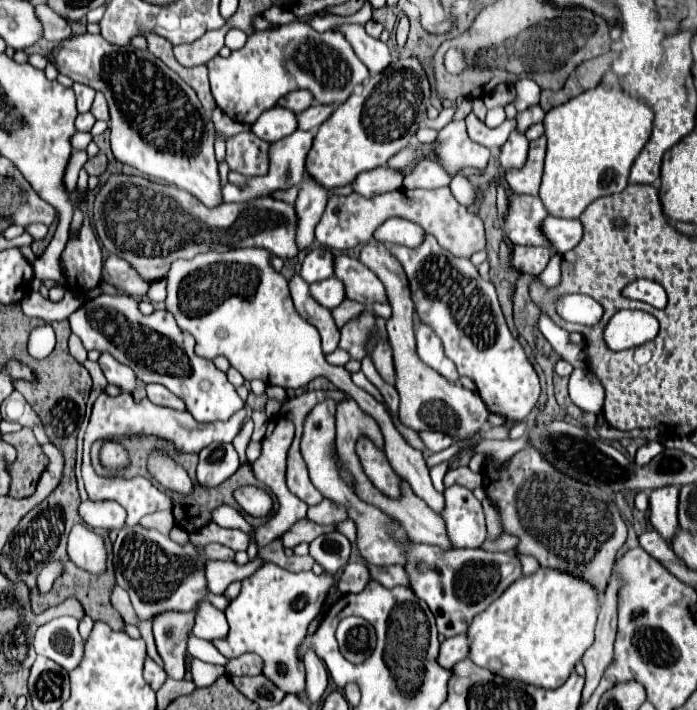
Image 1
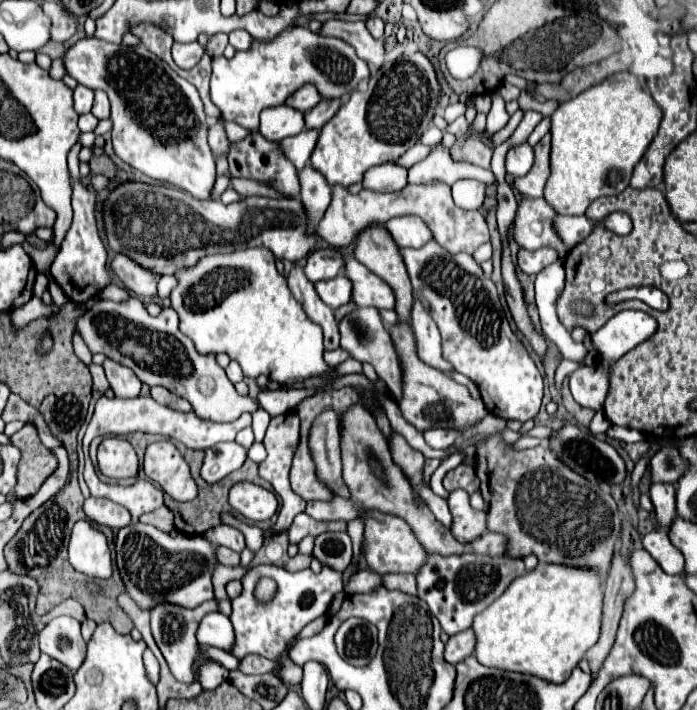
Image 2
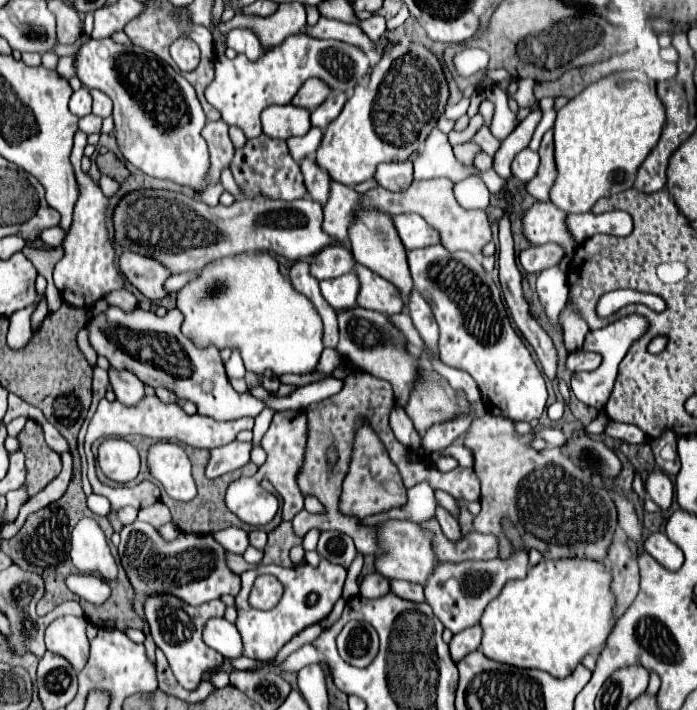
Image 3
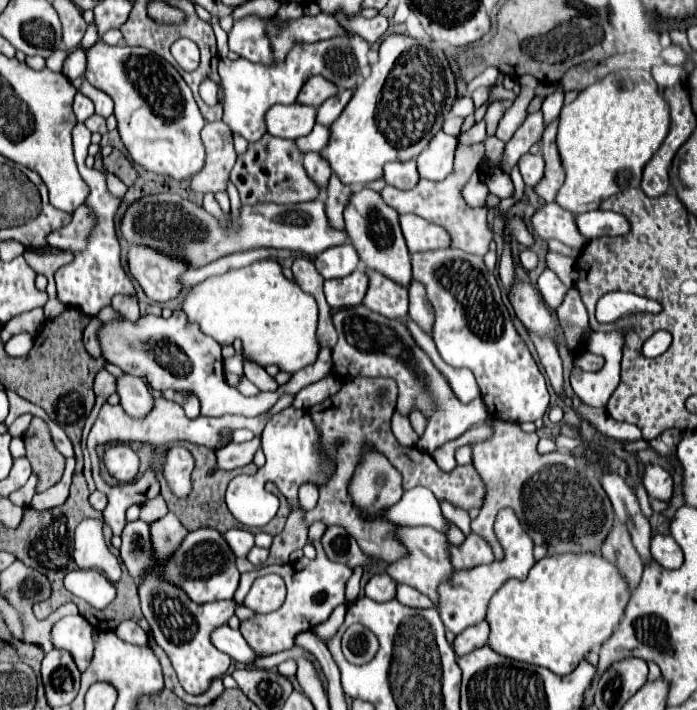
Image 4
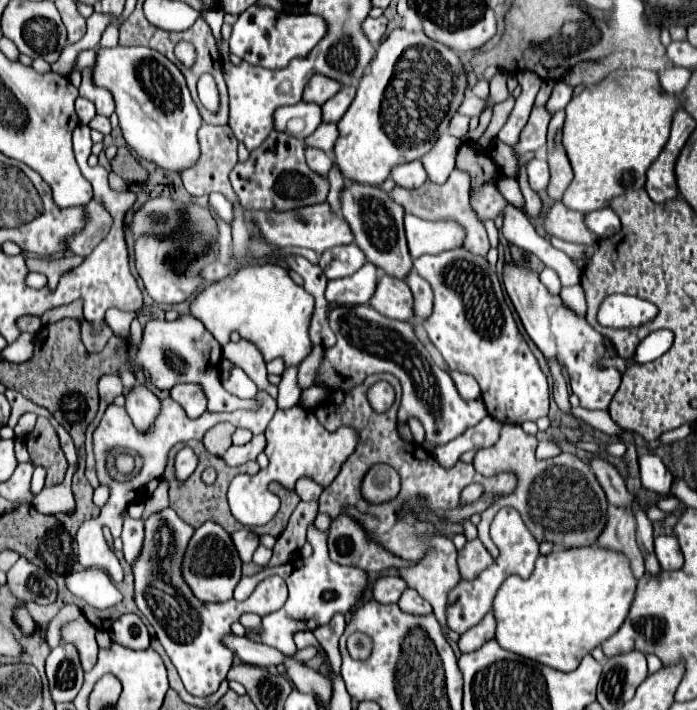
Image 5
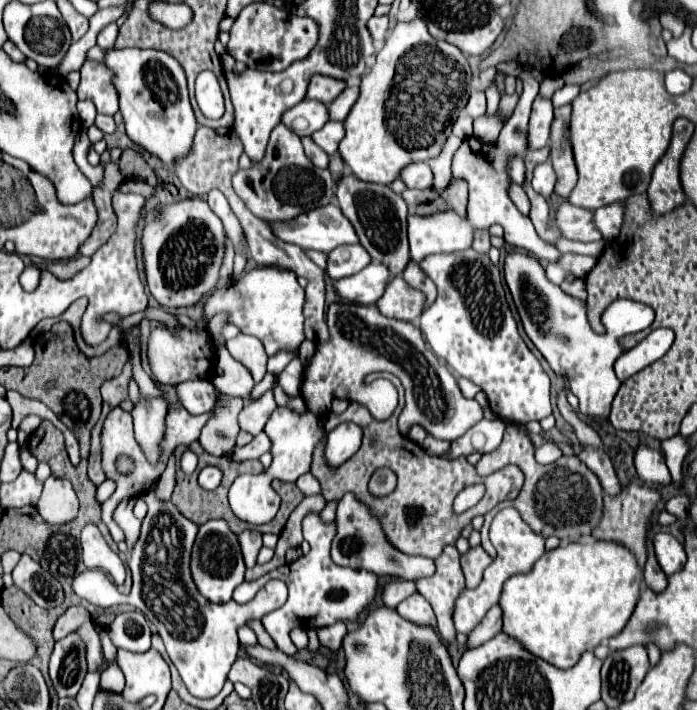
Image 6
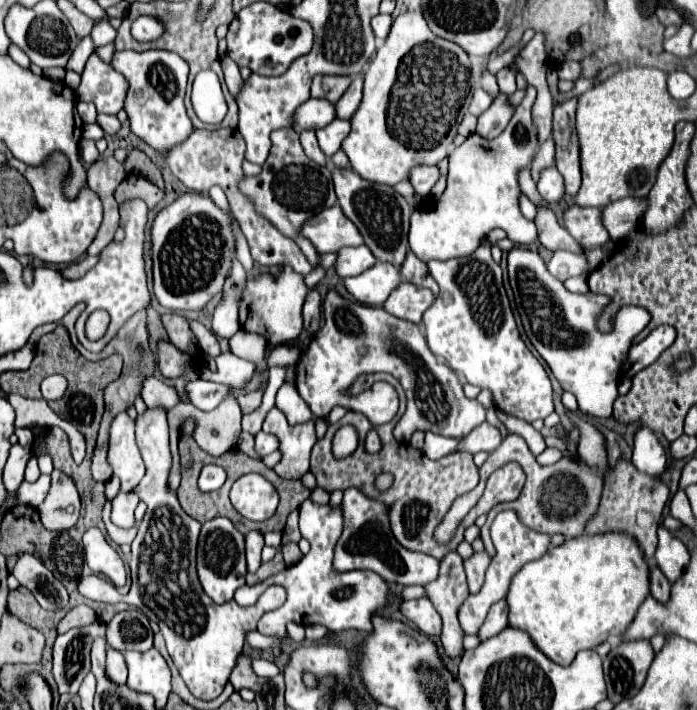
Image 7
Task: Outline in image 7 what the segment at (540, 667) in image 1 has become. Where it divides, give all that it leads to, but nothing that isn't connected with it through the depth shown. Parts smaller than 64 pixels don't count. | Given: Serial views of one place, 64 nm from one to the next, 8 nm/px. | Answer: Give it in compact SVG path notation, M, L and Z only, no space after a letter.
M618 532L604 536L578 536L576 540L550 548L542 558L526 564L512 578L506 594L508 626L526 632L534 646L552 662L568 666L580 650L596 648L610 636L624 634L648 594L648 562L630 536Z

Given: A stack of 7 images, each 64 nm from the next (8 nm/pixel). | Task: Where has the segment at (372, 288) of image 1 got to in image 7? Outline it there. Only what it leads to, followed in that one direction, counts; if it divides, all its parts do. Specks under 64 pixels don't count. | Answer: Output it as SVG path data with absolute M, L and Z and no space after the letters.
M490 246L478 248L462 258L430 260L426 264L430 276L440 286L438 298L434 300L434 294L426 288L416 288L414 284L402 282L382 304L384 310L408 322L418 324L422 320L430 350L436 356L442 356L446 364L466 382L490 390L498 410L526 422L552 414L554 404L550 378L538 358L520 338L502 284L502 268L492 260Z

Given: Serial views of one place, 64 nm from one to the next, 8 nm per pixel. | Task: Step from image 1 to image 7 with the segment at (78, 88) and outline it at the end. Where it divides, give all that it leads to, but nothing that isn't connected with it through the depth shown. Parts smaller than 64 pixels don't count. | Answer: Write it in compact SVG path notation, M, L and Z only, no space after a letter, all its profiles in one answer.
M78 102L78 114L86 124L92 124L96 120L96 106L88 102Z

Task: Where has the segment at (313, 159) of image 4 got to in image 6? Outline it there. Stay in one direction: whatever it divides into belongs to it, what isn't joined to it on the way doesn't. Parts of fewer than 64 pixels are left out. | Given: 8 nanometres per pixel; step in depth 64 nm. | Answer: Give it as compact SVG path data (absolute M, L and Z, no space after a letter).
M302 138L302 144L304 144L306 156L312 160L312 164L314 164L316 168L328 168L330 158L326 156L326 152L324 152L322 148L318 148L316 144L312 144L312 138Z

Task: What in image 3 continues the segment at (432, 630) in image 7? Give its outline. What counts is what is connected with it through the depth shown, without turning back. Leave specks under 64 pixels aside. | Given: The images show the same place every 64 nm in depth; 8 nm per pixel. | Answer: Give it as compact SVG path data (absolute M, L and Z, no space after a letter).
M390 580L390 590L406 600L416 600L416 602L424 602L424 592L420 588L420 584L416 582L408 582L408 580Z

